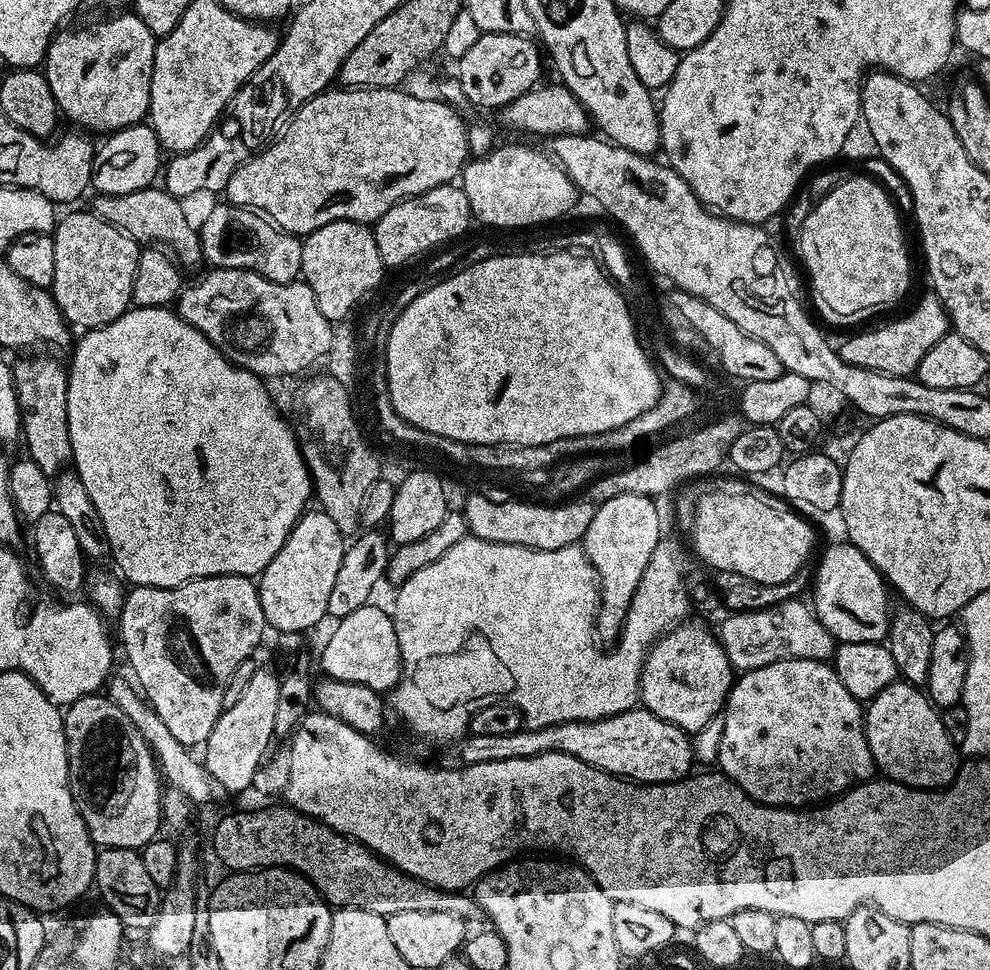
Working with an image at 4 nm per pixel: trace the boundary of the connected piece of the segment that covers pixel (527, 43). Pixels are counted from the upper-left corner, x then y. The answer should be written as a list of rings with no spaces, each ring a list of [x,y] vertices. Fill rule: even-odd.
[[[486,32],[477,37],[477,40],[465,50],[464,57],[460,60],[460,72],[458,71],[462,94],[466,94],[473,109],[503,109],[541,83],[542,48],[535,39],[527,35],[515,36],[509,32]]]

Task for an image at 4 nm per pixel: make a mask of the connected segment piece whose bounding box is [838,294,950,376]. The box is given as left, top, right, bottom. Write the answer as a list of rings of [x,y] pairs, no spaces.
[[[927,294],[916,305],[912,312],[892,320],[889,324],[880,324],[877,328],[868,328],[857,336],[852,336],[844,345],[839,345],[840,356],[846,362],[857,364],[860,368],[869,368],[875,372],[885,372],[891,376],[912,376],[918,362],[926,358],[926,350],[934,342],[947,336],[950,331],[948,311],[934,294]]]

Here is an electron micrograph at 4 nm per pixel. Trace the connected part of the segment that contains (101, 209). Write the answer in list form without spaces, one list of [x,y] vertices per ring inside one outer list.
[[[149,186],[134,190],[130,194],[95,197],[94,211],[107,224],[125,232],[141,246],[163,246],[174,257],[181,269],[196,268],[204,260],[204,251],[200,245],[200,234],[197,225],[188,221],[179,199],[165,192],[163,187]]]

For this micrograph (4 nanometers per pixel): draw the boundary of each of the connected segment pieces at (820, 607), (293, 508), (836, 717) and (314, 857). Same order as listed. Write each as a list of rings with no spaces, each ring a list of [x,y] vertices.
[[[850,542],[832,544],[816,564],[816,577],[812,580],[811,607],[826,630],[840,644],[870,642],[879,644],[888,633],[890,607],[889,585],[870,558]]]
[[[168,306],[161,310],[129,310],[121,319],[101,328],[87,329],[81,336],[84,337],[77,342],[76,349],[75,344],[71,349],[76,365],[67,365],[71,463],[101,518],[111,559],[116,559],[117,566],[124,571],[123,579],[129,585],[142,588],[173,588],[203,576],[259,577],[270,558],[282,550],[292,527],[304,515],[313,495],[312,476],[300,452],[300,441],[296,439],[293,425],[280,417],[271,394],[264,389],[265,381],[227,360],[197,328],[182,319],[179,311]]]
[[[779,660],[770,666],[755,668],[743,673],[733,683],[732,689],[728,691],[728,701],[724,704],[722,713],[724,729],[722,730],[722,742],[720,743],[719,771],[735,782],[751,800],[757,800],[760,804],[793,810],[800,810],[805,806],[819,805],[829,798],[835,798],[847,792],[849,788],[873,775],[872,755],[864,733],[864,713],[865,709],[862,707],[861,701],[856,700],[854,694],[850,694],[850,690],[846,690],[846,686],[842,686],[835,667],[831,663],[822,660]]]
[[[279,807],[264,808],[261,812],[232,812],[217,822],[212,832],[212,848],[228,870],[237,873],[261,868],[290,868],[308,879],[329,905],[370,910],[385,918],[405,910],[422,910],[454,914],[454,918],[465,922],[481,919],[482,909],[471,895],[463,891],[445,892],[443,888],[407,876],[351,836],[327,828],[295,808]]]

